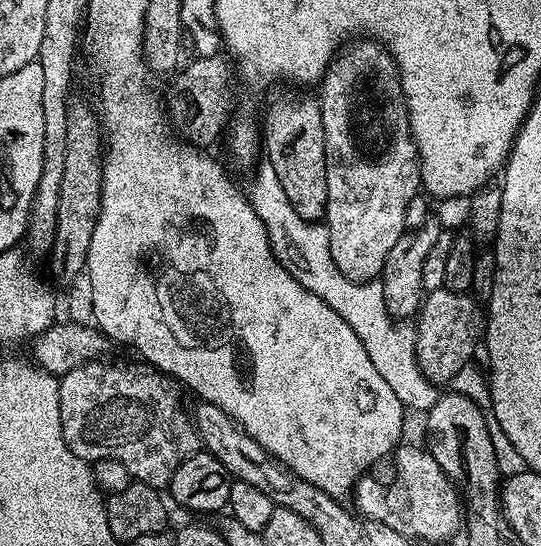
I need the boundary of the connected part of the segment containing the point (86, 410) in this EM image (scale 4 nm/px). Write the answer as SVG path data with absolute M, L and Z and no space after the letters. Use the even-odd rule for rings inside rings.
M106 363L85 364L59 379L64 442L84 461L124 462L137 483L165 489L182 461L199 451L200 437L191 413L182 409L171 377L157 370L141 372Z

